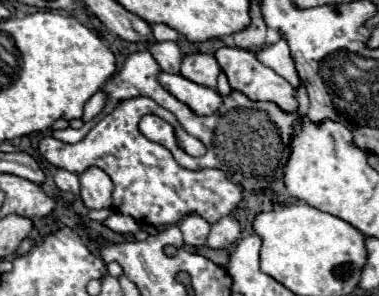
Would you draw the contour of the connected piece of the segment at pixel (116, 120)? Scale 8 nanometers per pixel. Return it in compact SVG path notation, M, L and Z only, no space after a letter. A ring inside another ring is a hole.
M136 96L120 100L120 104L110 114L106 114L84 140L76 144L66 144L46 136L40 142L40 154L56 168L64 168L74 174L82 174L90 166L102 168L114 182L112 210L132 216L138 222L162 226L176 224L188 214L200 214L210 224L214 224L222 216L232 214L232 210L242 200L240 188L230 182L222 170L186 170L178 166L168 148L148 140L140 132L138 122L144 114L160 116L178 130L178 136L188 136L170 110L146 96Z

